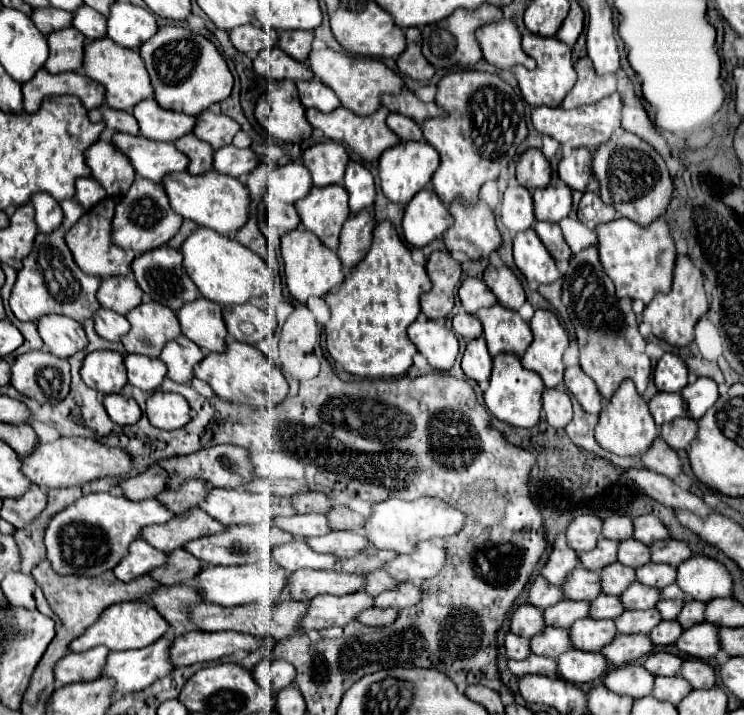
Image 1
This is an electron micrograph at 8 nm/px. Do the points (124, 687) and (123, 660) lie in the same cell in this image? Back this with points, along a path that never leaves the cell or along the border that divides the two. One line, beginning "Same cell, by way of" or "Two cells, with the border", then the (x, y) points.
Same cell, by way of (130, 662)

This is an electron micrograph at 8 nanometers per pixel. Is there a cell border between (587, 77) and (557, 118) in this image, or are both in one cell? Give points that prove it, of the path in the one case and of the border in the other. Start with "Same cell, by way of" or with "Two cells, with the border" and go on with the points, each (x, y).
Two cells, with the border (562, 106), (567, 110), (577, 109), (584, 105), (597, 103), (600, 99), (604, 99), (604, 97), (608, 97), (608, 95), (619, 90)

